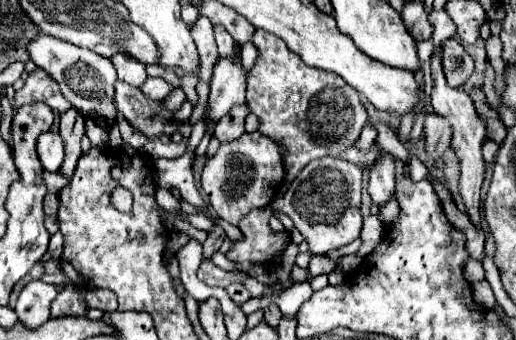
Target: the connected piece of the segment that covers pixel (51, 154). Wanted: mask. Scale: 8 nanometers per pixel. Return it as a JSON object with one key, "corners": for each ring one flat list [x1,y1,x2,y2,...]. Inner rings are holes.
{"corners":[[52,129,42,133,36,143,36,153,46,171,58,171,60,163,64,161,64,147,60,135]]}

